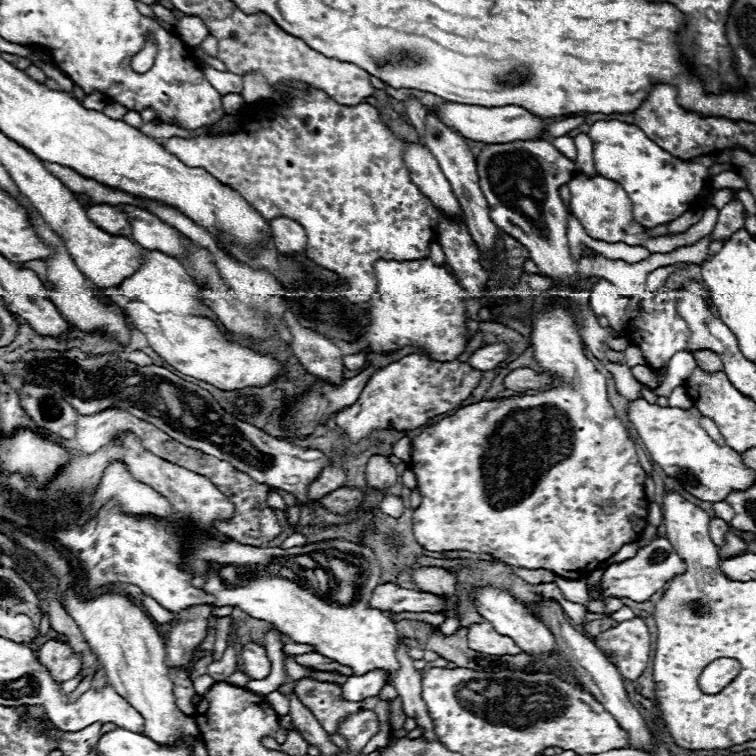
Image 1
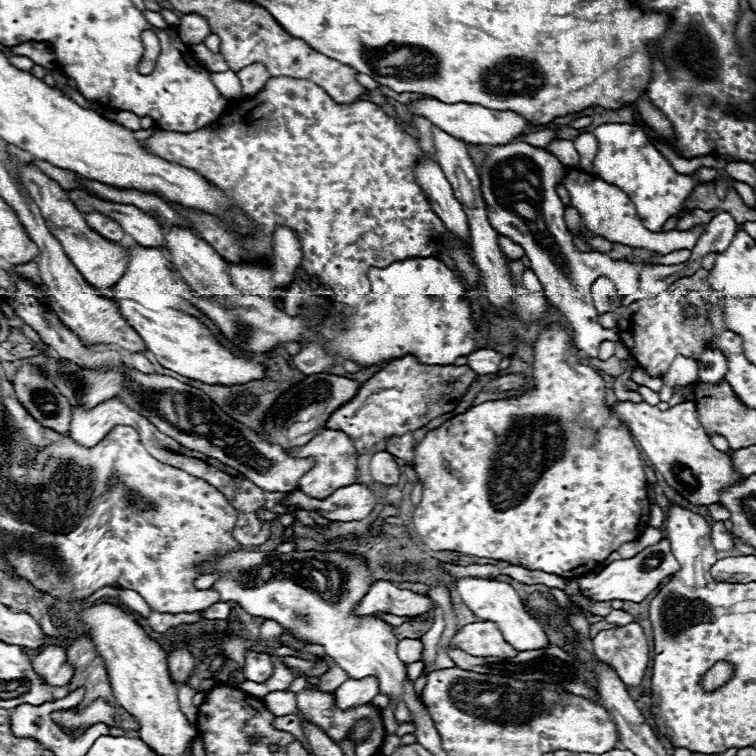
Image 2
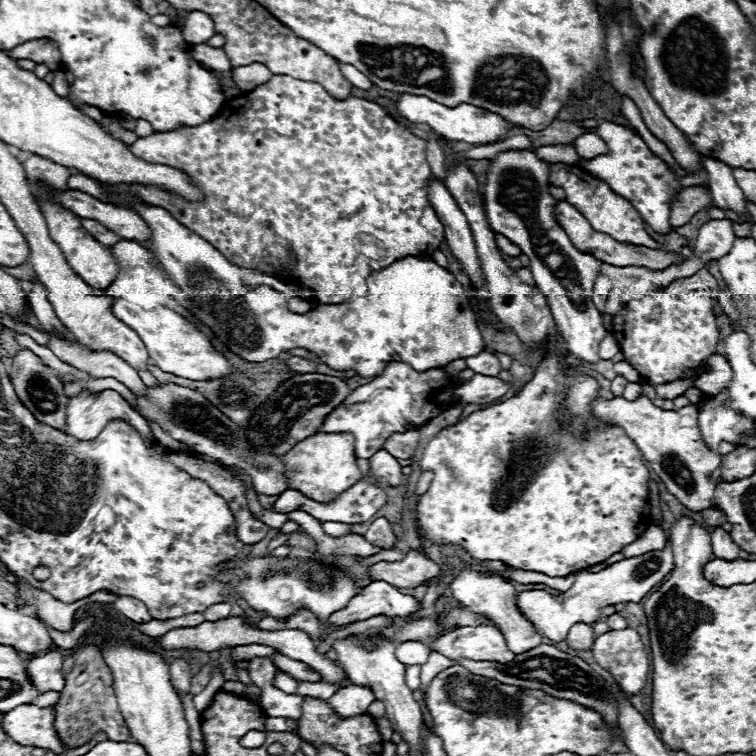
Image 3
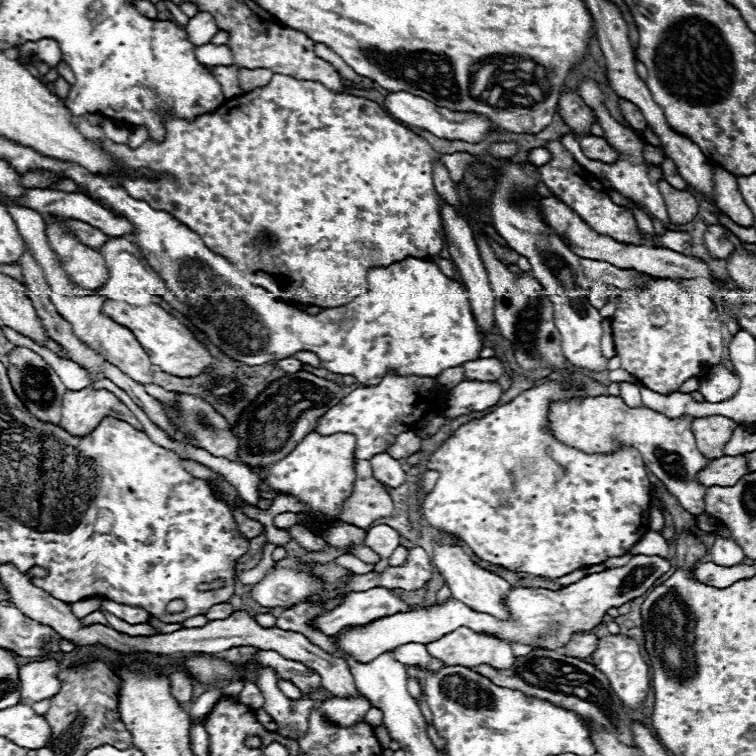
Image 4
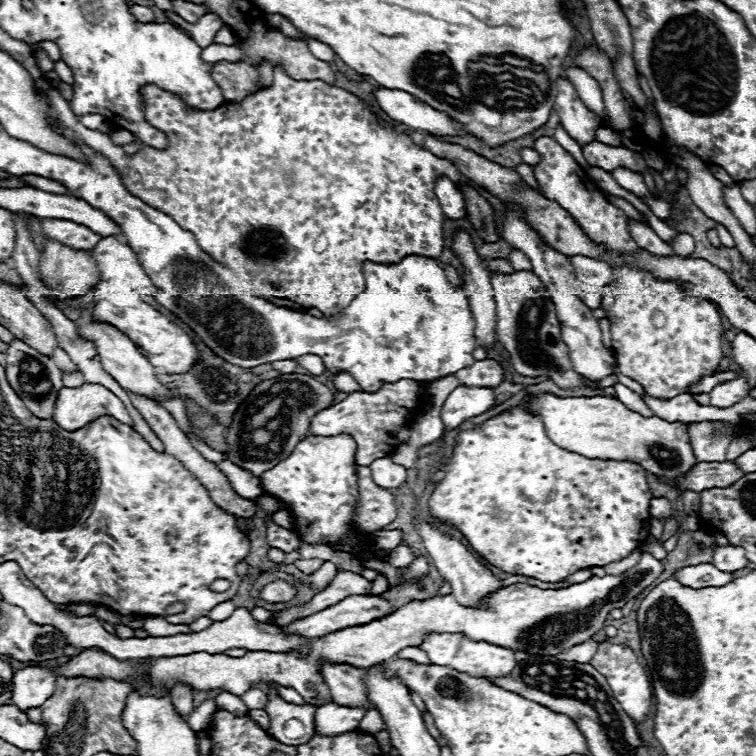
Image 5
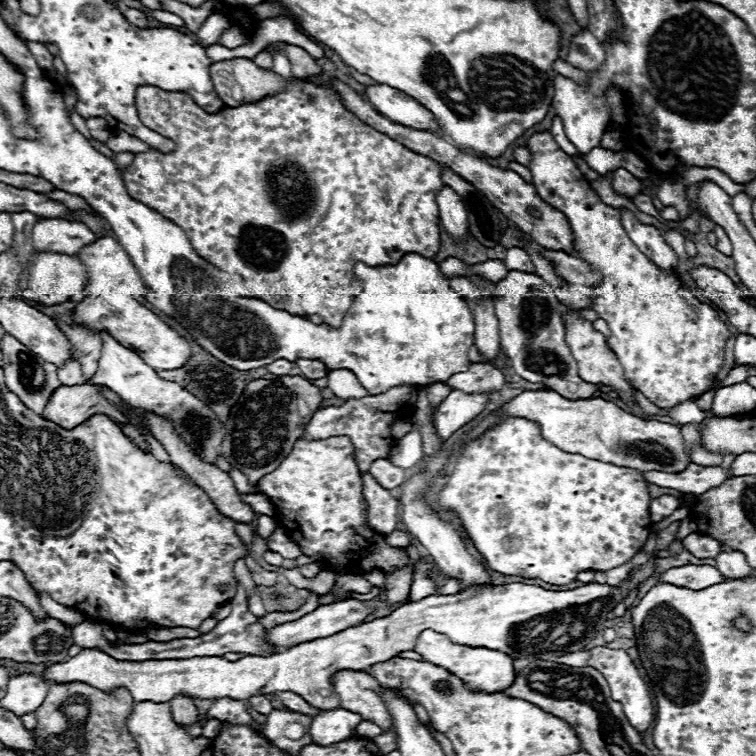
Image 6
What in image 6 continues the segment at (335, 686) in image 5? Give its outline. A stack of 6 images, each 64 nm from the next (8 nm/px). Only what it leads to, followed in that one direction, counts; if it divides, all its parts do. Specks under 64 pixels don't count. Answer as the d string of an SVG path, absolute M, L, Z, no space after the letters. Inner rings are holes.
M338 672L334 678L336 692L346 710L352 710L382 728L382 732L392 730L392 716L382 700L382 688L368 672Z

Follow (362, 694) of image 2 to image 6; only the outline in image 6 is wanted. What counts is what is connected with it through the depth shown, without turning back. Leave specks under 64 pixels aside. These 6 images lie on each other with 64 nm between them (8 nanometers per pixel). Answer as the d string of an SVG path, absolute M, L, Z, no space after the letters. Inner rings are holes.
M322 710L312 720L308 734L312 734L312 742L316 742L318 746L330 746L332 742L344 742L344 738L356 736L356 726L360 722L360 714L348 710Z

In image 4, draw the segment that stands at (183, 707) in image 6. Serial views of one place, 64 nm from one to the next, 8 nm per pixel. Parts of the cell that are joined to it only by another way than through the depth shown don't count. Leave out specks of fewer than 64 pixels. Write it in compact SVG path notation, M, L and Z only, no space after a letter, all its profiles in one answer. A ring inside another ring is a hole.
M174 670L170 674L170 688L172 696L180 702L180 706L188 706L192 702L192 680L186 672Z

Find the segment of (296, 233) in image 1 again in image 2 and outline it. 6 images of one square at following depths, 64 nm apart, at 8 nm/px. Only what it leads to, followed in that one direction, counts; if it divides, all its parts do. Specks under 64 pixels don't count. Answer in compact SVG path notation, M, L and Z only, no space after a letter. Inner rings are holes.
M278 228L274 234L274 264L272 282L278 288L286 288L292 282L294 270L300 266L302 250L296 234L288 228Z

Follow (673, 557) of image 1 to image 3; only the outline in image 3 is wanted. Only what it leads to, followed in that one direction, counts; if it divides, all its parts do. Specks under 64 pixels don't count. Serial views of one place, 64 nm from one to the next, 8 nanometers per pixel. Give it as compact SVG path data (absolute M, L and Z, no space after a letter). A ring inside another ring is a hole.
M666 544L664 550L658 552L648 552L642 556L634 556L634 558L626 558L622 562L616 562L600 572L586 572L582 570L576 578L576 582L572 584L570 590L552 596L546 590L526 590L526 592L518 592L516 594L516 606L518 610L524 614L524 618L528 618L528 622L532 622L532 626L536 628L536 632L550 642L562 642L568 636L568 630L578 624L584 622L588 626L592 626L594 622L598 622L600 618L600 610L604 606L612 606L612 604L622 604L622 602L640 602L656 584L660 584L660 580L674 568L674 560L672 560L672 550Z

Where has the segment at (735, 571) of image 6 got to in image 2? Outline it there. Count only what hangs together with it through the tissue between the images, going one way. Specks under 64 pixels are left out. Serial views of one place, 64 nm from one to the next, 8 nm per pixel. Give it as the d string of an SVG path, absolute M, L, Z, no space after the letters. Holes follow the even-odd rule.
M714 522L710 528L710 536L712 536L712 544L716 546L718 552L730 552L734 548L734 538L732 534L728 534L724 522Z

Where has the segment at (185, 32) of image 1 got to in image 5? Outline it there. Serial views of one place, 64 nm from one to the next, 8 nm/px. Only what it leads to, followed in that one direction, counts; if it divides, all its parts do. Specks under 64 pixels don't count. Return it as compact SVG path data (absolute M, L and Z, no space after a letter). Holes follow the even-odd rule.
M164 12L170 22L178 24L180 28L184 28L188 34L192 34L192 40L200 46L200 48L206 48L214 42L214 36L218 34L218 30L224 26L222 20L216 16L216 14L204 14L196 24L188 24L184 22L180 16L176 16L174 12Z

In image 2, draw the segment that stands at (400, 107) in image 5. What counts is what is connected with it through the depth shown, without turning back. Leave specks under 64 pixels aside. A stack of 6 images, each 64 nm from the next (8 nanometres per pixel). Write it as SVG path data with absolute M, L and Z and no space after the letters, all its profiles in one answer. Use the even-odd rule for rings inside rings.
M422 98L418 102L410 102L406 104L414 116L424 116L426 120L430 120L434 126L440 126L440 130L444 130L446 134L452 134L454 138L460 138L462 142L468 144L478 144L478 146L498 146L498 144L508 144L512 140L516 140L520 134L526 134L532 130L532 126L520 118L514 112L500 112L500 110L488 110L480 104L444 104L440 100L434 98Z

